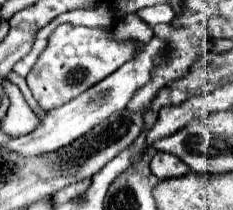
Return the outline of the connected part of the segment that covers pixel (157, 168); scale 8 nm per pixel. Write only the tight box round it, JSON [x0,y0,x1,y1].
[150,152,190,178]

